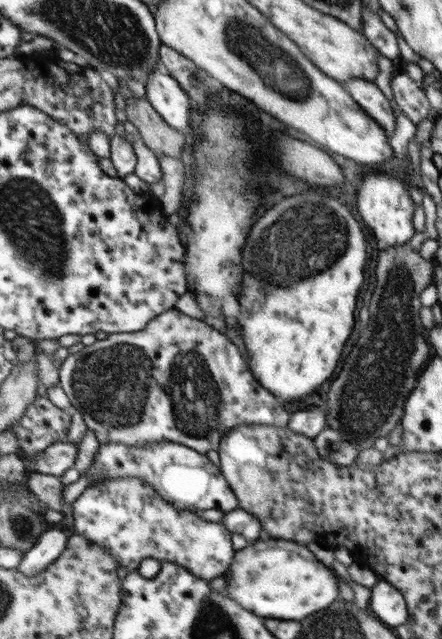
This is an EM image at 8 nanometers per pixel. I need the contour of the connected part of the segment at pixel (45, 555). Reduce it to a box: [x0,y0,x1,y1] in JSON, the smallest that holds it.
[17,525,68,576]

